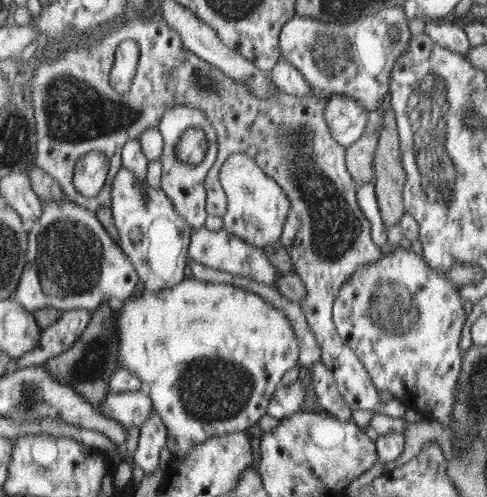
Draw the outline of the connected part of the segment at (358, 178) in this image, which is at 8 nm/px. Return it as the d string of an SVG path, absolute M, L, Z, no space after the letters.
M378 110L369 112L367 125L362 136L345 149L345 164L356 184L372 182L374 174L374 153L382 129L382 113Z

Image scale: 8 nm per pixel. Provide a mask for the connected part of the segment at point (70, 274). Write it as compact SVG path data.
M44 201L44 213L32 224L28 236L28 265L16 291L18 302L28 311L52 308L86 309L93 312L102 301L126 301L139 276L119 242L111 240L94 212L71 201Z

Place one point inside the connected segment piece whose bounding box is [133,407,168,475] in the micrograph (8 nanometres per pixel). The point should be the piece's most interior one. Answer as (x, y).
(153, 434)

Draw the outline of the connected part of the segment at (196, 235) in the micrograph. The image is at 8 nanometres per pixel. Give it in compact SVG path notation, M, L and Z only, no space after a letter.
M206 227L192 230L189 257L204 267L229 272L233 276L244 276L261 284L268 284L273 289L279 281L280 273L276 273L262 249L247 244L242 238L225 229L217 232Z

